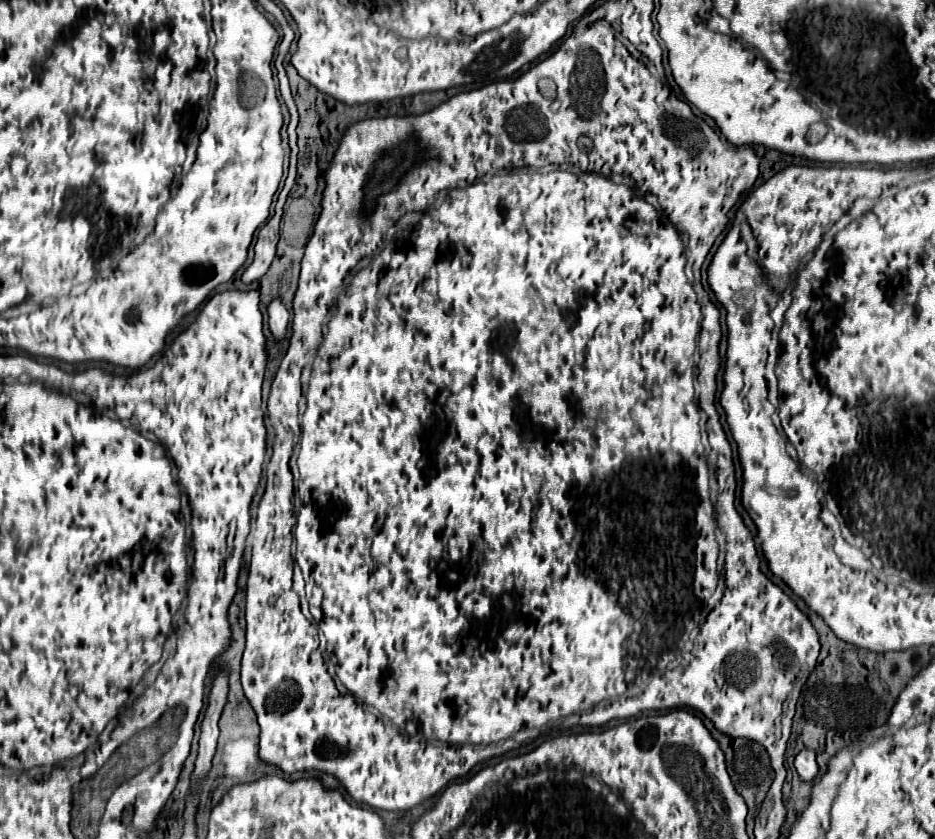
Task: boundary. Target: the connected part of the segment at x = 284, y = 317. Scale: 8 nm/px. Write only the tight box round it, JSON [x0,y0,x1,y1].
[269,299,289,343]

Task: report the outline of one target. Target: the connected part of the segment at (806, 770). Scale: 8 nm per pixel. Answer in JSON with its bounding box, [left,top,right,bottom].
[795,749,819,781]

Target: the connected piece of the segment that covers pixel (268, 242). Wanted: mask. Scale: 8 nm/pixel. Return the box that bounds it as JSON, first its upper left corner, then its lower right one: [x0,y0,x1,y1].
[241,211,281,285]

